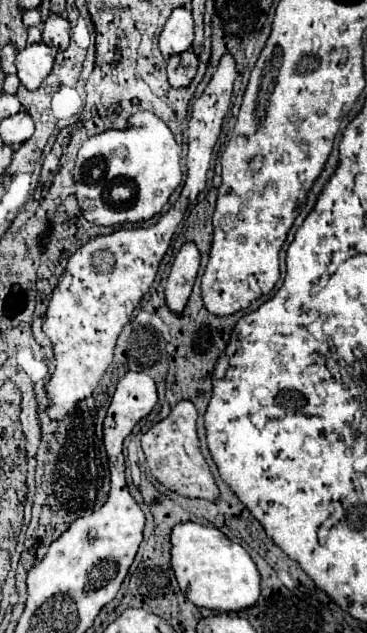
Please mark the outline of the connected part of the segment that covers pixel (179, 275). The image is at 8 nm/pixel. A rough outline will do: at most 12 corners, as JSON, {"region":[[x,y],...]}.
{"region":[[185,243],[165,285],[167,307],[185,309],[197,271],[199,251]]}

